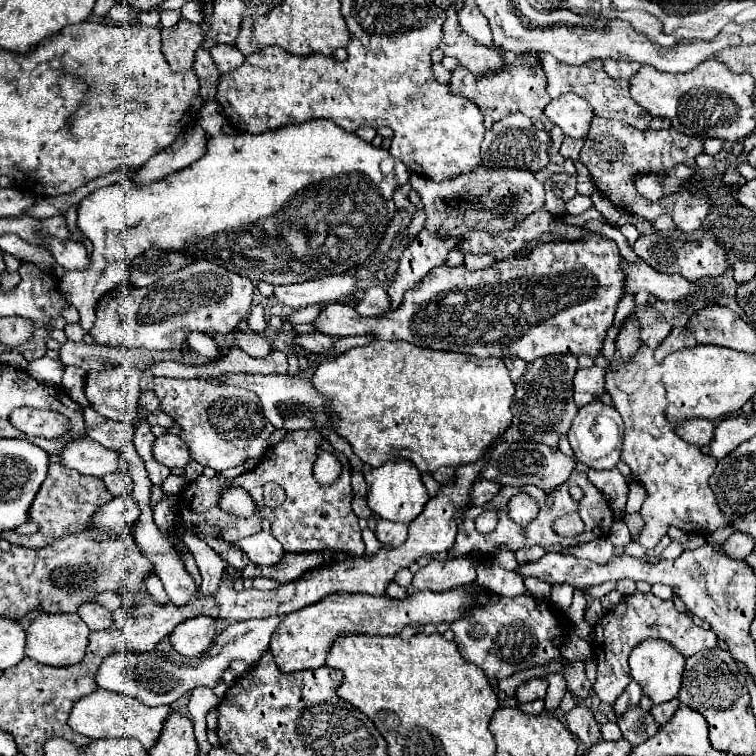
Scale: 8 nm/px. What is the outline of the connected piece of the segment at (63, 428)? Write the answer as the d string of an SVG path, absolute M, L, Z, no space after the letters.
M20 407L10 413L10 423L26 435L58 439L70 431L70 421L62 413Z

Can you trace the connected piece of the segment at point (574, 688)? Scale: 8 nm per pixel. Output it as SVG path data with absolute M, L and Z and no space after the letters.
M574 661L574 663L568 663L566 671L564 671L564 677L568 681L568 691L574 693L580 701L584 701L588 695L590 695L590 681L586 679L586 671L584 671L584 663L582 661Z

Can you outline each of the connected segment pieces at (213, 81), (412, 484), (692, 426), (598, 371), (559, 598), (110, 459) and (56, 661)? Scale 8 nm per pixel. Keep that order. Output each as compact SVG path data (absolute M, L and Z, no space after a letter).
M198 49L198 51L196 51L194 71L198 73L198 79L200 79L200 85L202 85L202 87L200 87L202 99L208 101L208 97L216 97L220 71L218 71L218 65L214 63L212 55L210 55L206 49Z
M404 459L388 461L386 465L382 465L378 469L370 469L364 477L366 477L366 485L368 485L368 495L366 495L368 505L382 519L410 523L410 521L414 521L414 517L418 517L418 513L422 513L426 501L430 499L424 483L422 483L420 471L414 469L414 465L410 465L410 461L404 461Z
M684 419L680 421L680 425L674 429L678 433L678 437L682 437L688 443L694 443L698 447L708 445L712 435L714 435L714 425L708 419Z
M592 365L588 369L578 369L574 377L574 401L586 405L598 401L606 393L606 369Z
M567 583L552 585L551 603L561 611L565 611L572 604L574 589L572 585Z
M90 437L66 445L66 449L60 455L60 461L66 467L80 471L82 475L94 475L94 477L104 477L122 471L118 453L114 449L98 445Z
M42 613L36 619L32 619L28 631L26 631L26 655L42 665L50 667L70 667L84 659L84 651L88 645L88 633L90 629L86 623L74 613L74 615L50 615Z

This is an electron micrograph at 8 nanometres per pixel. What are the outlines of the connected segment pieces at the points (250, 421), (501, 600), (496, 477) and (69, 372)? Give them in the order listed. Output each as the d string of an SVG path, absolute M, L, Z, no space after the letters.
M156 377L154 393L168 413L182 427L182 439L190 449L190 457L218 473L228 467L238 467L246 459L262 457L270 435L276 431L262 413L258 397L242 387L224 385L216 379L174 379Z
M524 595L498 597L490 609L478 609L474 617L456 621L452 631L460 655L466 661L478 665L488 679L502 679L514 675L516 671L548 665L560 655L558 645L562 643L562 629L550 611L550 605Z
M500 441L498 445L494 445L494 449L490 449L486 467L482 469L480 475L502 487L506 487L506 485L522 487L522 485L530 483L544 491L550 491L550 489L558 487L562 481L566 481L566 477L570 475L572 469L574 469L574 459L566 457L560 449L552 449L544 443L530 443L530 441L516 441L516 443Z
M65 367L62 378L62 388L66 390L68 396L76 403L80 403L82 407L90 405L86 395L82 393L82 385L84 385L84 377L86 371L80 367Z

